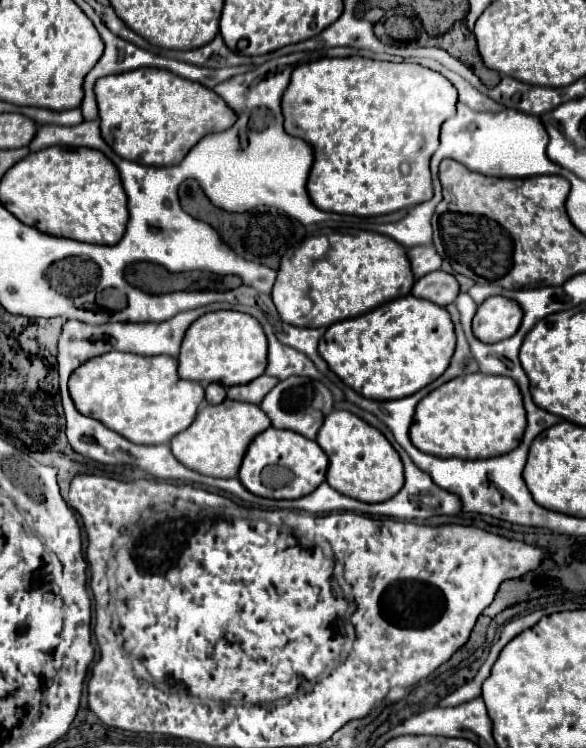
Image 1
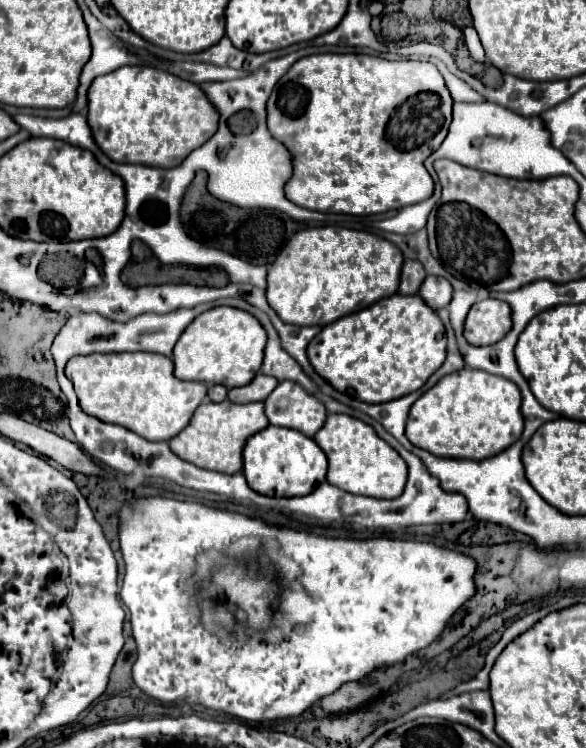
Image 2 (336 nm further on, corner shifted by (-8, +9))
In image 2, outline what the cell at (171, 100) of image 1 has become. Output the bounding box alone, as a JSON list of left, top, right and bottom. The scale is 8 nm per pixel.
[88,66,218,168]

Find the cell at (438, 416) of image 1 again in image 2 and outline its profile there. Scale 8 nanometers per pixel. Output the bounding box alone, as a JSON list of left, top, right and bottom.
[406,368,522,460]

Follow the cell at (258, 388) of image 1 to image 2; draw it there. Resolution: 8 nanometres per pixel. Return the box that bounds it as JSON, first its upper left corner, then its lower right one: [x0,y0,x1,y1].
[228,374,278,404]

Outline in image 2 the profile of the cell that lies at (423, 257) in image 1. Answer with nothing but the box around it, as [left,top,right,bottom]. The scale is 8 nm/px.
[398,260,426,294]

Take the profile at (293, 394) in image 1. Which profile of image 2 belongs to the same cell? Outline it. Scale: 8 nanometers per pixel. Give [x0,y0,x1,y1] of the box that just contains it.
[266,382,326,438]

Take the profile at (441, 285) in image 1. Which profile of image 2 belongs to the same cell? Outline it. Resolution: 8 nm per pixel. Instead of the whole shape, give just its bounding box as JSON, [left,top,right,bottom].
[418,276,452,310]

